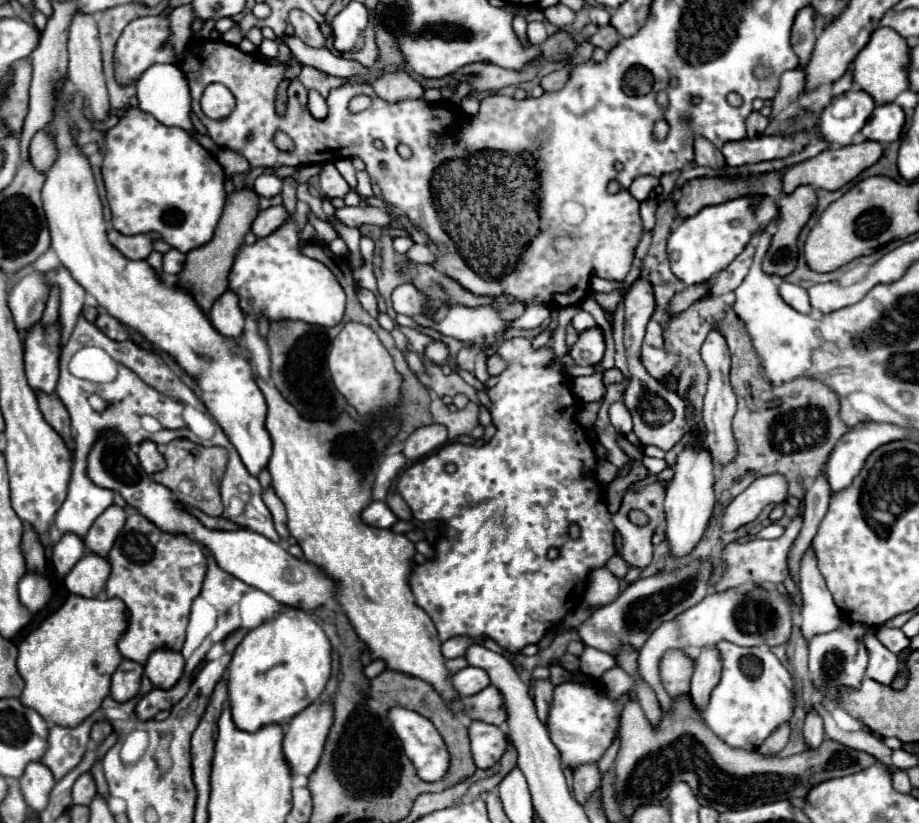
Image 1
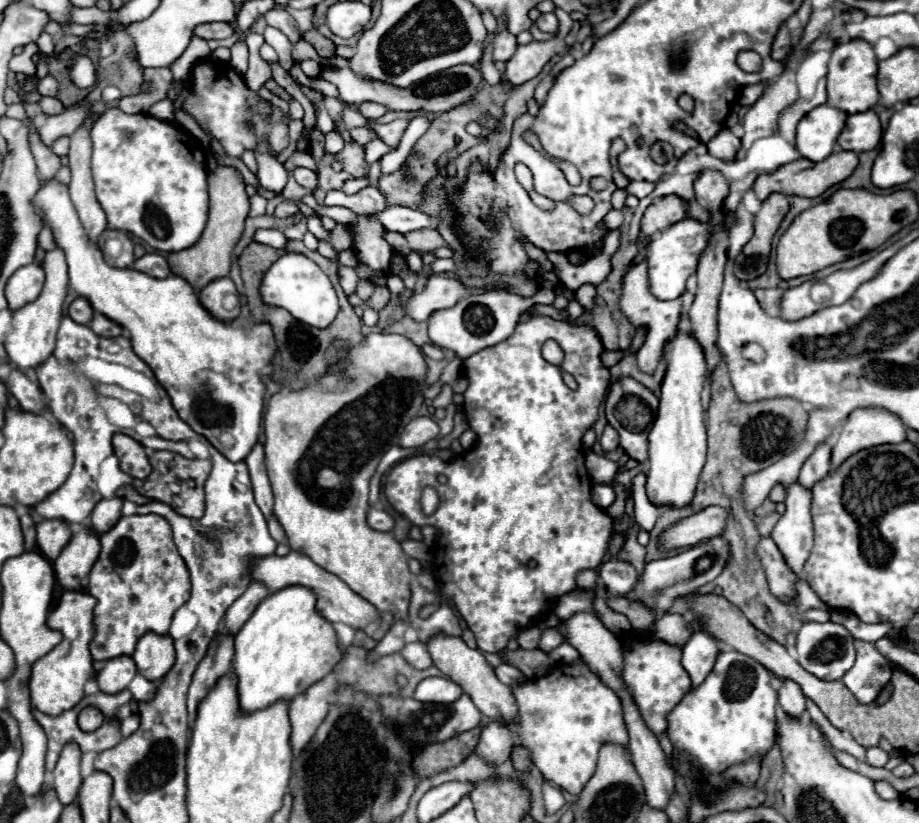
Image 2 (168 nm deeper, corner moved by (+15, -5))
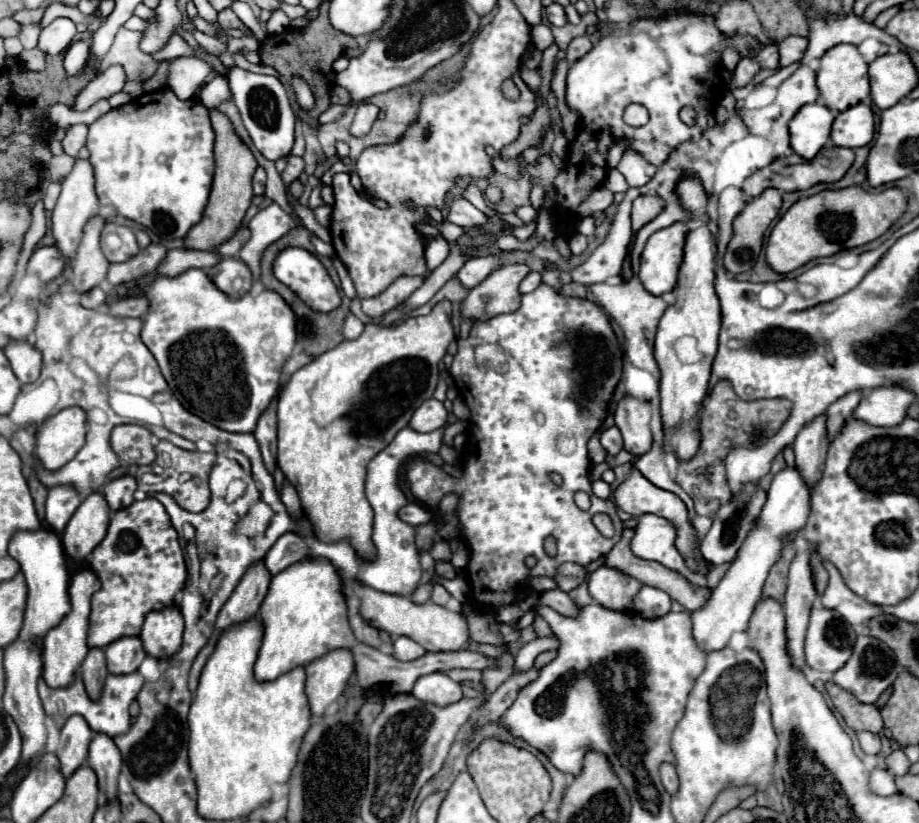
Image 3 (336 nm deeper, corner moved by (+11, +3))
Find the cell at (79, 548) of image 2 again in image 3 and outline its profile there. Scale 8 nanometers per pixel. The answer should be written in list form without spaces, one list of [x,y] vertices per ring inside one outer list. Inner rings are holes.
[[[100,492],[90,494],[70,518],[66,530],[62,532],[62,546],[66,554],[76,560],[84,562],[92,550],[104,540],[110,522],[110,510]]]

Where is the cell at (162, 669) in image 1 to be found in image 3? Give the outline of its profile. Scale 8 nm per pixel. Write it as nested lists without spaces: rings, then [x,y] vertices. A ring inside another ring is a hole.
[[[168,606],[160,612],[150,612],[146,616],[140,640],[150,656],[162,660],[174,656],[180,650],[182,632],[184,632],[184,620],[180,610],[176,606]]]

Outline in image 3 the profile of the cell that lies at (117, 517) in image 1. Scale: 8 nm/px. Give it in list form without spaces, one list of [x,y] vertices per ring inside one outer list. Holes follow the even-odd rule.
[[[122,476],[118,480],[112,480],[104,486],[102,494],[108,502],[108,508],[112,512],[118,512],[120,508],[128,508],[134,502],[134,490],[136,490],[136,478],[134,476]]]

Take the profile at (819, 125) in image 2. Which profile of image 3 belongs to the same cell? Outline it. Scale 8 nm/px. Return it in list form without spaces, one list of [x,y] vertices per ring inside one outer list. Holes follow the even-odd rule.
[[[818,102],[806,104],[790,122],[790,146],[804,160],[812,160],[828,142],[836,114]]]

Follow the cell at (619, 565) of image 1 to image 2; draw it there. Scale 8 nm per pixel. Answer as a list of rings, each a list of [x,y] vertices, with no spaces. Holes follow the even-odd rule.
[[[582,570],[576,574],[576,588],[578,590],[590,590],[590,588],[594,588],[596,578],[598,578],[596,570]]]

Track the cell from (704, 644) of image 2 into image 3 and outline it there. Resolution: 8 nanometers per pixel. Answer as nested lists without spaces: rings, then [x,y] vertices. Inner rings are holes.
[[[784,468],[776,474],[772,480],[772,486],[768,490],[768,500],[758,516],[758,524],[754,530],[750,530],[746,542],[738,550],[736,560],[730,564],[730,570],[722,578],[722,582],[712,590],[710,600],[704,608],[692,612],[694,622],[694,640],[700,650],[716,652],[720,648],[731,647],[734,650],[749,646],[747,633],[750,616],[756,608],[756,602],[760,600],[760,592],[764,586],[764,580],[768,576],[768,570],[772,564],[780,558],[782,542],[790,532],[798,532],[806,526],[808,514],[810,514],[810,494],[806,484],[802,482],[796,468]]]

